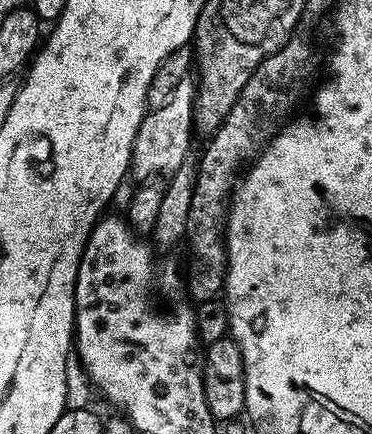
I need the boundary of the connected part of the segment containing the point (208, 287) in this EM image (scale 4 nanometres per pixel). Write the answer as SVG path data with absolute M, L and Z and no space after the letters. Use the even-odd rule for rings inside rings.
M293 35L274 55L267 56L254 70L254 74L250 74L250 82L246 82L242 94L238 94L230 114L220 124L218 131L211 133L209 140L212 141L204 157L199 157L194 199L190 201L190 218L186 222L186 244L192 247L196 255L186 275L186 287L193 301L213 299L219 293L216 291L219 288L221 291L228 279L226 217L230 197L241 171L240 160L255 160L264 151L268 141L293 115L291 112L308 92L304 83L315 74L316 68L312 65L312 44L300 35Z

